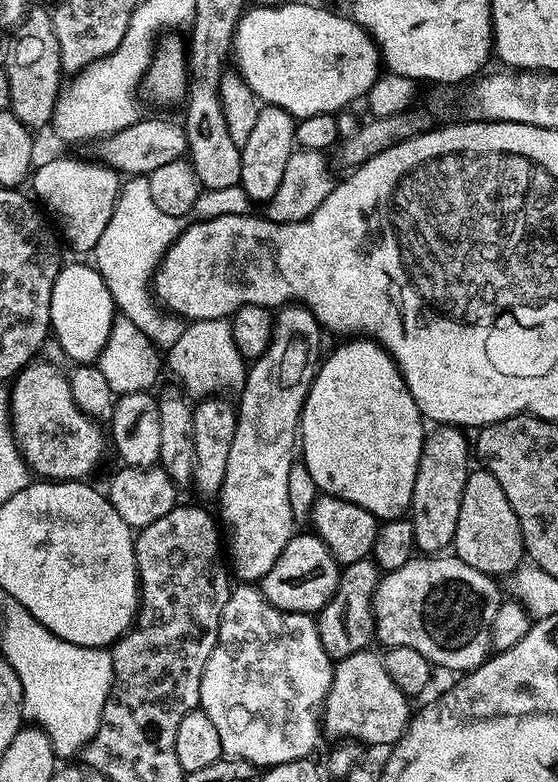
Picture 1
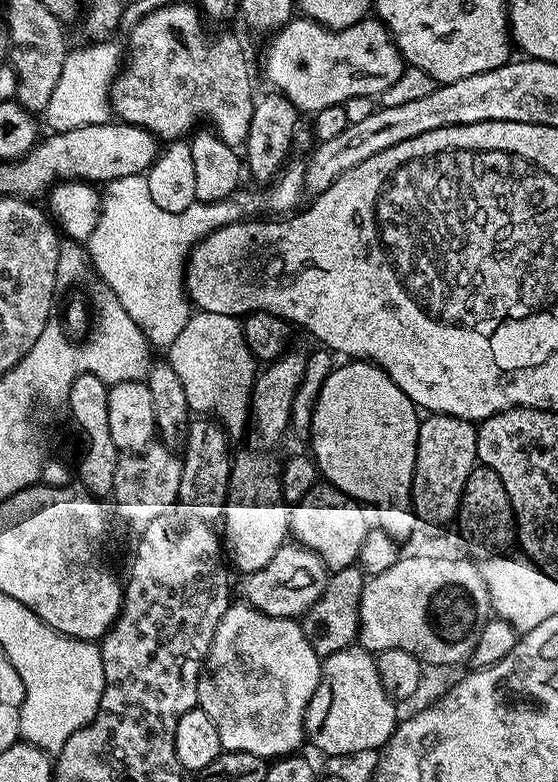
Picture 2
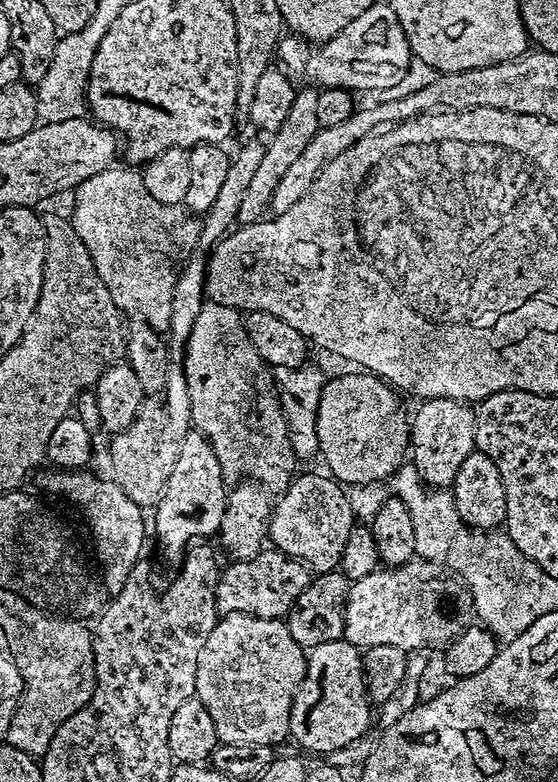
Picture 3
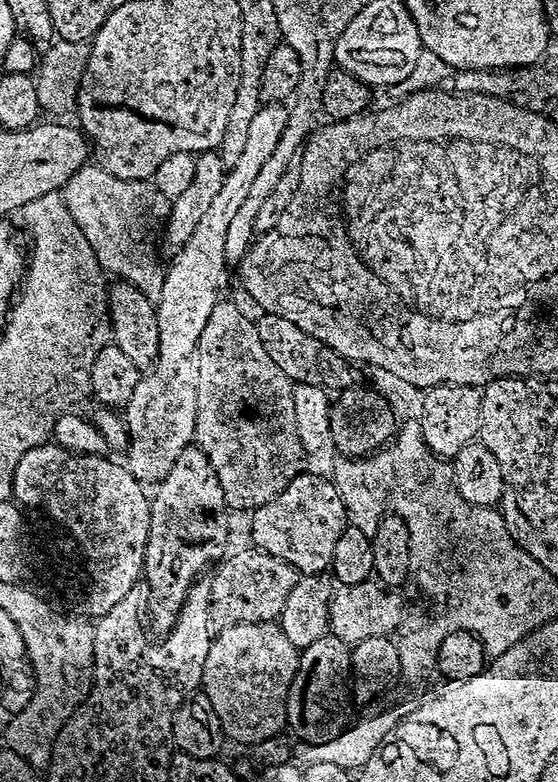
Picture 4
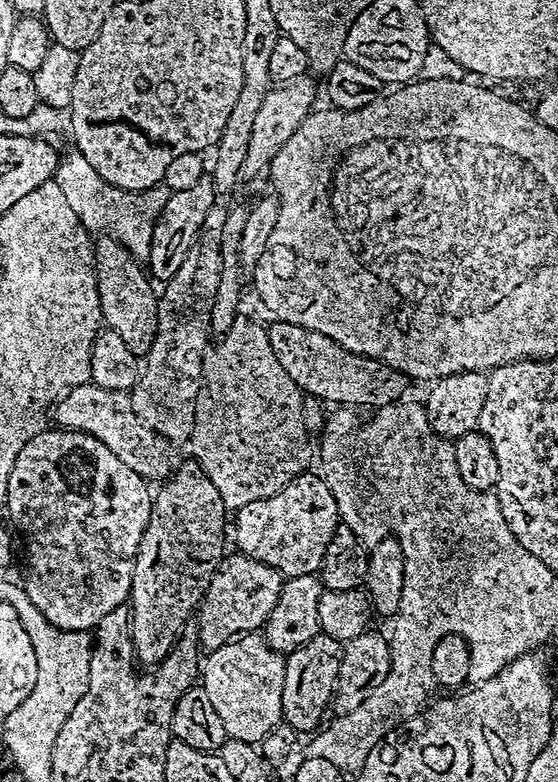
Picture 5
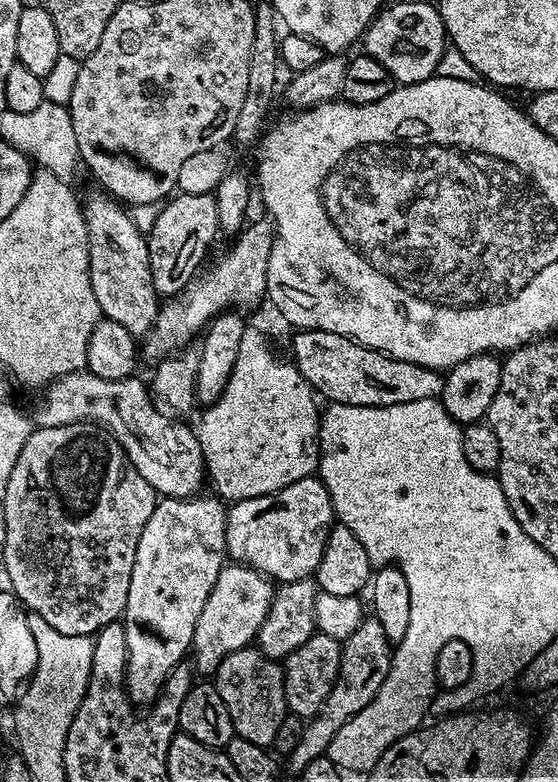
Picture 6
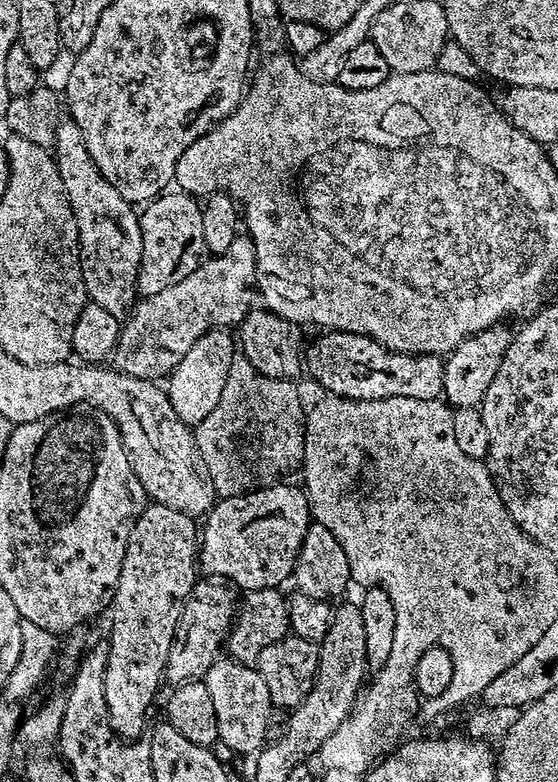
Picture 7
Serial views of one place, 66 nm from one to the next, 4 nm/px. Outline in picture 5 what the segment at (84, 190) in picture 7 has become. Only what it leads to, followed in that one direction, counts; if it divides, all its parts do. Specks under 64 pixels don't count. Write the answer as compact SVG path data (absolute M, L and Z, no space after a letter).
M97 233L91 241L94 288L105 325L118 330L118 334L137 350L149 349L158 336L161 297L152 284L147 263L136 257L118 234Z

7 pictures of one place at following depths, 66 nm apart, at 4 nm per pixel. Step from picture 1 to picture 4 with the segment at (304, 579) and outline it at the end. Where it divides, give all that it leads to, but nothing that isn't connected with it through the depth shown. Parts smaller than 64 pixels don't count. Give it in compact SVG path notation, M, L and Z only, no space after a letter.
M249 549L236 553L233 551L227 558L219 561L215 569L217 572L211 573L208 619L217 629L223 630L234 624L277 621L284 611L292 588L297 584L298 573L295 568L272 555L266 555L259 549Z

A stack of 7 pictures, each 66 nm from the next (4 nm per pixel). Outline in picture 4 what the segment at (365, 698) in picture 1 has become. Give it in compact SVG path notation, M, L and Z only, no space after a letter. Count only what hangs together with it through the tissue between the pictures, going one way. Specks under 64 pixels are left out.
M331 634L300 652L300 665L288 691L287 727L300 740L319 746L337 735L336 723L340 720L340 707L349 703L346 689L352 675L352 648Z

